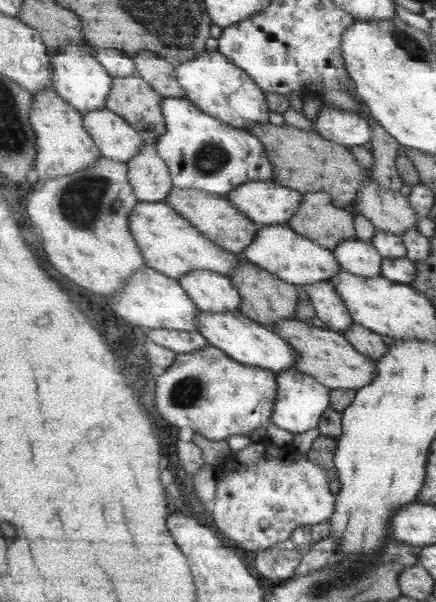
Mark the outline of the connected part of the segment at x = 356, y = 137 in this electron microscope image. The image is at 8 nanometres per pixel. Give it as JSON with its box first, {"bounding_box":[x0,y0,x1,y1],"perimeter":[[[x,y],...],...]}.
{"bounding_box":[312,103,372,149],"perimeter":[[[323,103],[323,108],[312,121],[316,133],[348,149],[369,147],[372,140],[372,122],[357,110],[344,110]]]}

